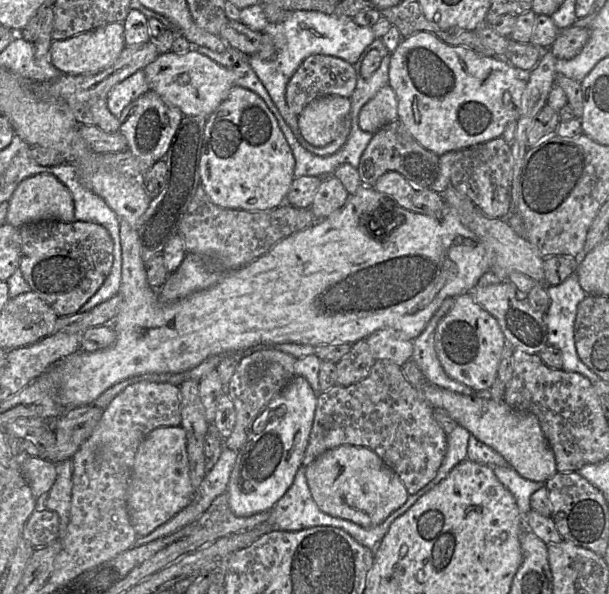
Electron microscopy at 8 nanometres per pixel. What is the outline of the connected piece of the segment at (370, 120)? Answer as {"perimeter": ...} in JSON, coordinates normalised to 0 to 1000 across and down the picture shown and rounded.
{"perimeter":[[[635,141],[608,167],[589,190],[589,212],[596,221],[616,224],[654,199],[654,170],[649,153]]]}

